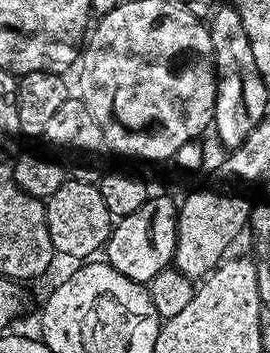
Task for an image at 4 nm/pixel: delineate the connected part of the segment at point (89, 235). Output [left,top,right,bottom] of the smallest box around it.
[45,179,115,259]

